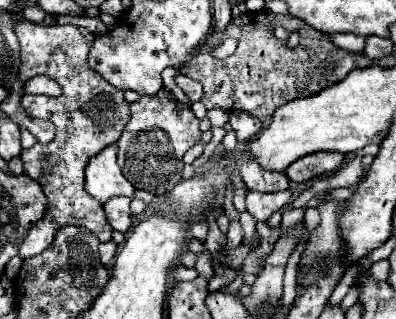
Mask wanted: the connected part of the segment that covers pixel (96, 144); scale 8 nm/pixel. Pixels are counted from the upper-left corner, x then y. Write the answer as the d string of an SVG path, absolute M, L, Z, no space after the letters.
M22 20L16 24L16 36L20 40L20 48L22 48L22 76L38 76L38 74L44 74L48 78L52 78L54 82L58 82L58 86L62 88L62 94L58 98L52 98L52 96L24 96L22 98L22 106L24 110L28 112L28 116L32 118L44 118L44 120L52 120L54 126L56 126L56 138L48 144L40 144L36 142L32 148L30 148L30 156L20 156L22 162L24 162L24 172L34 178L36 182L40 182L46 198L48 198L48 204L46 204L46 212L44 216L30 228L26 240L22 242L20 246L20 258L32 258L40 252L44 252L58 228L62 226L82 226L82 228L88 228L100 242L108 242L112 238L112 228L104 216L104 208L102 204L98 204L94 198L90 198L90 194L84 190L84 168L86 164L90 162L92 156L96 156L98 152L102 152L106 146L114 144L124 126L128 124L130 120L130 106L128 102L124 100L124 92L118 90L116 86L112 86L110 82L106 82L100 74L96 74L90 66L88 66L88 50L90 46L94 44L94 34L86 28L80 28L80 26L42 26L42 24L34 24L34 22L28 22L28 20Z

